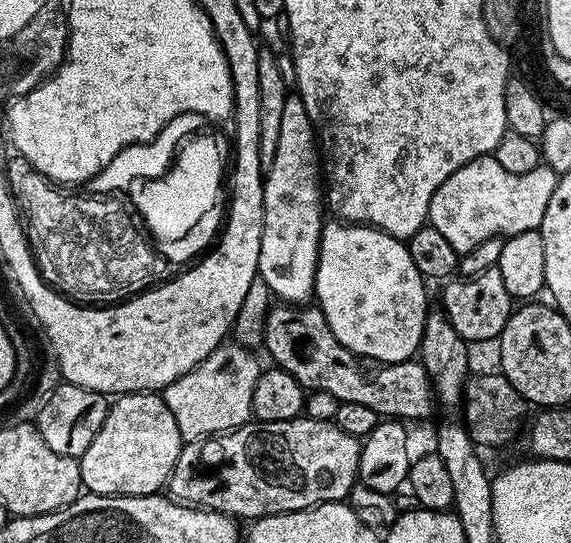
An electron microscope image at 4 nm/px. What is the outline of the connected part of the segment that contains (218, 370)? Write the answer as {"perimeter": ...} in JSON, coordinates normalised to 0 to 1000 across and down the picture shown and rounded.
{"perimeter":[[[394,628],[361,657],[361,665],[287,715],[284,733],[298,761],[305,761],[305,775],[312,775],[317,810],[350,812],[408,794],[441,772],[445,709],[459,681],[441,652],[436,641],[413,628]]]}

